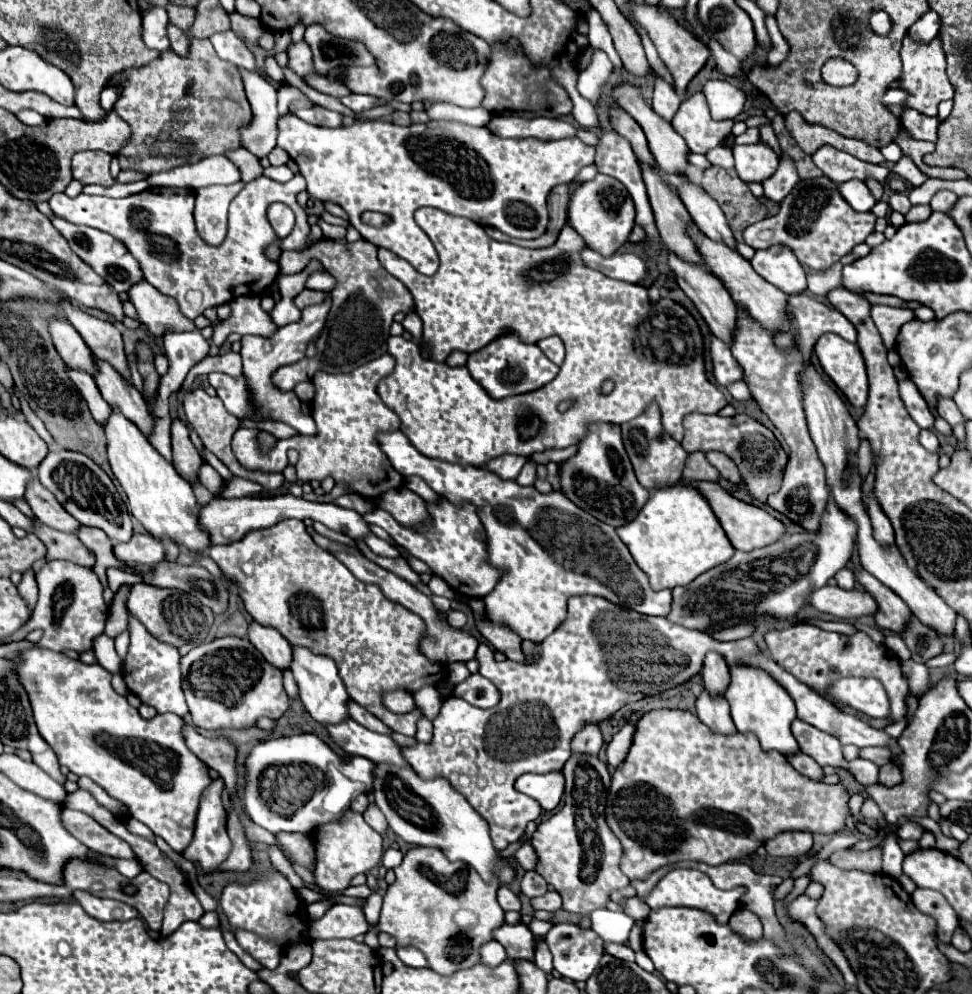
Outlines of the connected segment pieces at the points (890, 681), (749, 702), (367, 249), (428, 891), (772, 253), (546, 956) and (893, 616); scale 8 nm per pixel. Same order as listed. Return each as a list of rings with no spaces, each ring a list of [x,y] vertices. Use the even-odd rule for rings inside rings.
[[[796,624],[786,630],[772,630],[766,632],[766,644],[768,644],[768,654],[770,658],[794,674],[800,682],[826,690],[830,682],[836,678],[844,676],[860,676],[860,678],[878,678],[888,692],[890,704],[892,704],[892,720],[898,722],[900,718],[906,716],[906,694],[910,690],[902,670],[900,670],[900,660],[896,660],[894,654],[888,652],[886,646],[876,644],[866,632],[856,632],[852,636],[838,634],[838,632],[826,632],[810,624]]]
[[[750,664],[730,666],[730,686],[726,688],[726,700],[730,704],[732,720],[738,732],[754,732],[764,750],[778,750],[782,754],[798,752],[798,742],[790,732],[790,724],[796,718],[796,706],[786,688],[782,688],[766,670]]]
[[[320,240],[314,244],[314,248],[306,248],[306,252],[282,252],[280,274],[298,274],[306,268],[308,260],[318,260],[324,264],[326,272],[336,278],[336,288],[326,326],[316,342],[314,358],[304,358],[292,366],[278,368],[272,376],[272,382],[280,390],[292,390],[298,382],[312,380],[312,376],[320,370],[342,374],[386,354],[386,340],[390,338],[390,324],[394,314],[410,312],[414,308],[414,300],[408,288],[382,268],[376,252],[378,248],[366,240],[352,244]]]
[[[416,846],[412,850],[408,850],[404,854],[404,860],[400,866],[394,868],[396,874],[396,882],[392,886],[388,886],[388,892],[384,896],[384,906],[382,906],[382,914],[380,914],[380,922],[376,926],[376,930],[370,930],[364,936],[364,942],[372,948],[378,950],[378,934],[380,932],[388,932],[390,936],[394,936],[398,940],[398,946],[416,946],[418,950],[422,950],[430,962],[430,968],[438,974],[450,976],[456,970],[462,968],[472,968],[474,964],[478,964],[478,950],[484,942],[492,940],[492,930],[498,928],[500,924],[504,924],[504,910],[500,908],[498,900],[496,900],[496,890],[500,884],[486,884],[478,872],[474,872],[474,868],[470,868],[468,864],[462,862],[450,862],[440,850],[436,848],[424,848],[424,846]],[[458,910],[470,910],[476,916],[474,926],[468,928],[460,928],[458,922],[454,920],[454,914]],[[454,944],[464,944],[466,954],[452,954],[450,948]]]
[[[772,246],[756,252],[752,268],[786,294],[800,294],[806,290],[806,272],[794,252],[786,246]]]
[[[540,942],[540,944],[538,944],[534,962],[536,962],[536,966],[538,966],[540,970],[546,972],[548,978],[552,978],[552,970],[554,970],[554,966],[552,966],[552,956],[550,956],[550,950],[548,950],[546,942]]]
[[[848,564],[848,568],[854,572],[856,582],[876,600],[876,606],[878,606],[874,612],[876,624],[880,628],[900,634],[906,628],[908,618],[912,616],[910,608],[904,604],[904,600],[900,596],[896,596],[888,586],[884,586],[878,578],[870,576],[870,572],[866,572],[864,568],[856,568],[854,564]]]

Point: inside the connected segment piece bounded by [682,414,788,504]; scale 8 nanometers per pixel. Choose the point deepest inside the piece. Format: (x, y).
(761, 460)

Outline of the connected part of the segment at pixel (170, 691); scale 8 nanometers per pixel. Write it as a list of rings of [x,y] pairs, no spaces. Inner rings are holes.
[[[128,612],[128,630],[130,630],[130,648],[122,664],[122,678],[132,694],[136,694],[144,704],[160,710],[160,712],[172,712],[178,716],[188,714],[188,706],[182,692],[182,670],[180,670],[180,652],[178,648],[170,644],[158,642],[142,624],[138,624],[136,616]]]

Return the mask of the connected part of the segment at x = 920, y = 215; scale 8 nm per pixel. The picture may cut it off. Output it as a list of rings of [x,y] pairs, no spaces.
[[[912,206],[910,212],[906,214],[906,222],[918,222],[918,220],[926,220],[932,214],[930,206]]]

